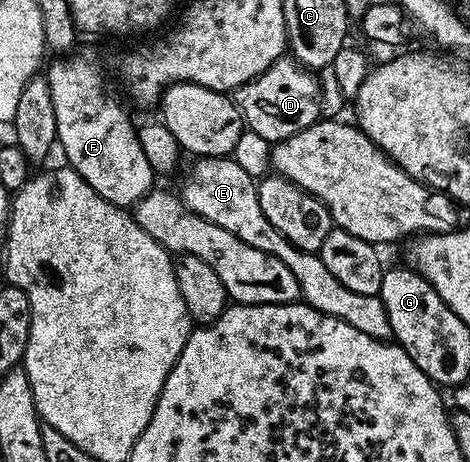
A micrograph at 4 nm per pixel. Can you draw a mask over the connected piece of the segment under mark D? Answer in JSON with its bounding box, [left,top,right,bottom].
[235,56,322,144]

